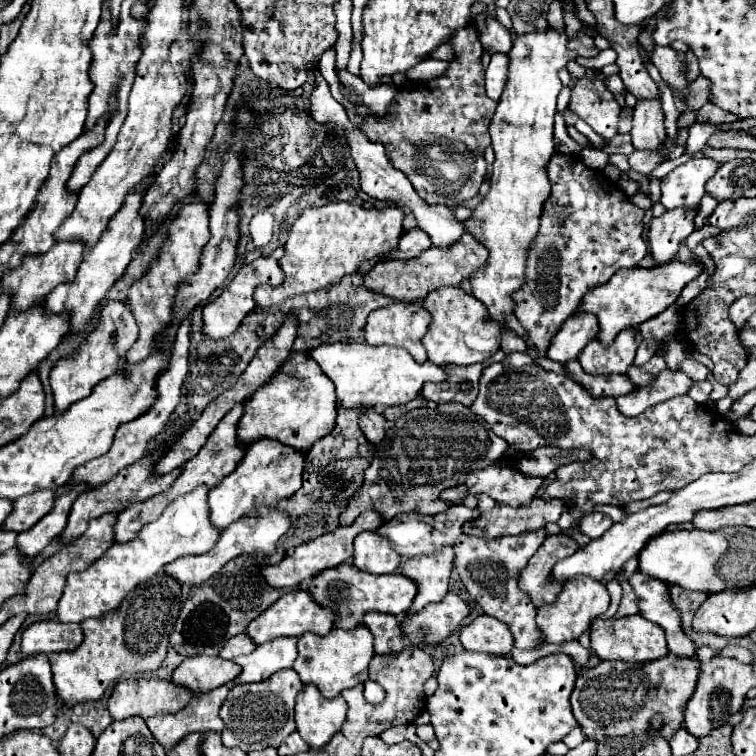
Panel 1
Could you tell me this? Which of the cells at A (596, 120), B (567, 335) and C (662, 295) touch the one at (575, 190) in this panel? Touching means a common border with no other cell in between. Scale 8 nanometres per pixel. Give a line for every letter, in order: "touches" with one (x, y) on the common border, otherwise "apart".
A: apart
B: touches (557, 331)
C: touches (603, 283)

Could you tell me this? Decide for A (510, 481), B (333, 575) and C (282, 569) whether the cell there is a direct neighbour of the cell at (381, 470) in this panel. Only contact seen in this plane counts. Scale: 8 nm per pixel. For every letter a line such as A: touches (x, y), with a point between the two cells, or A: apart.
A: touches (487, 465)
B: apart
C: touches (360, 514)

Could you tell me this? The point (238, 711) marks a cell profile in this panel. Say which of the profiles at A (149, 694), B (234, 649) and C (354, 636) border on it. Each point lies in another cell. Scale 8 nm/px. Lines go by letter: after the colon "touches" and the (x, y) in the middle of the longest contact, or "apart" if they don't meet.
A: apart
B: apart
C: touches (298, 675)

